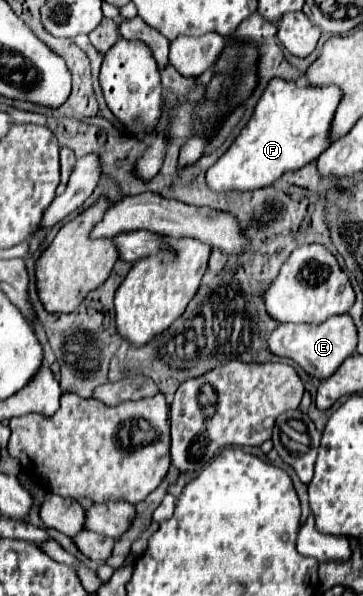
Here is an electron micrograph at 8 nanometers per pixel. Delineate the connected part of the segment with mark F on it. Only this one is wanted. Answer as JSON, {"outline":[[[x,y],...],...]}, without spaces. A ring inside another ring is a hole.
{"outline":[[[272,79],[248,125],[240,131],[230,149],[208,169],[206,183],[212,191],[252,191],[268,187],[280,175],[298,171],[316,161],[332,143],[330,125],[342,91],[336,85],[300,87],[294,81]]]}

